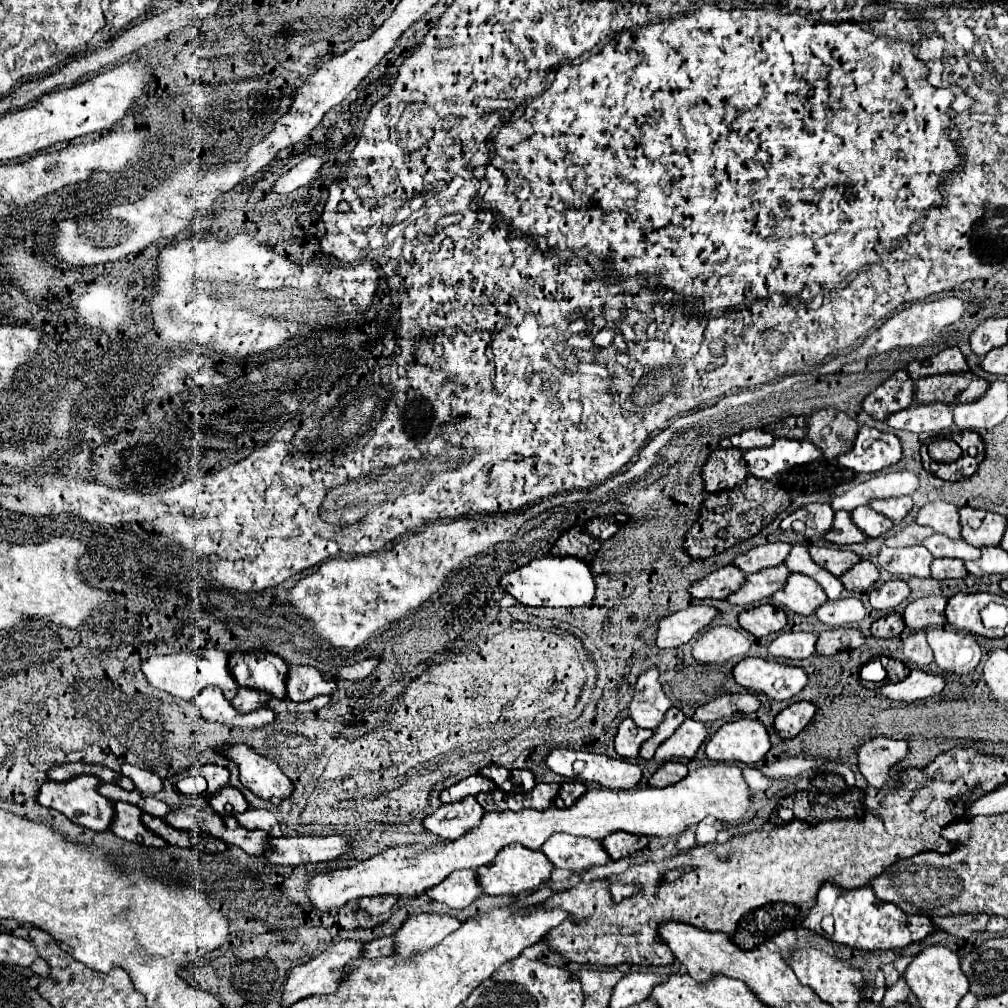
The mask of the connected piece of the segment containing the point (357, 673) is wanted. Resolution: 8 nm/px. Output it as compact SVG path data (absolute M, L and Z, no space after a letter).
M367 658L363 662L340 669L337 676L344 680L359 680L359 678L369 676L377 668L377 664L379 664L379 658Z

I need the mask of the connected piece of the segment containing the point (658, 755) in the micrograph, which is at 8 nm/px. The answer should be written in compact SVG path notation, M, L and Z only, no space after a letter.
M687 718L677 732L667 738L655 752L655 762L663 764L669 760L679 760L679 758L687 758L691 760L695 756L695 752L699 750L699 746L703 744L703 740L707 738L707 728L703 722L691 720Z

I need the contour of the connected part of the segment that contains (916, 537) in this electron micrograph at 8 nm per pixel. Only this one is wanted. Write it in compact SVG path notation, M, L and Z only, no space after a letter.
M909 524L905 528L901 528L899 532L893 532L885 538L887 546L913 546L913 544L921 544L927 536L931 536L933 530L927 526L919 526L919 524Z

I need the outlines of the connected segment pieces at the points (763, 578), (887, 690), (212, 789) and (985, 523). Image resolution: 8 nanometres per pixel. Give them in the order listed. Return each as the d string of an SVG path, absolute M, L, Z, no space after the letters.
M779 564L775 568L767 568L763 572L745 576L743 586L727 596L729 604L741 604L741 606L753 606L763 598L769 598L773 592L777 592L781 588L781 584L785 584L789 570Z
M911 670L911 674L901 682L889 682L881 686L881 692L899 702L911 702L911 698L919 696L935 696L943 690L945 678L941 674L931 674L923 670Z
M205 764L205 766L197 766L195 772L207 780L207 784L209 784L209 788L207 788L207 792L205 792L207 796L219 792L219 788L225 788L227 782L229 782L229 770L223 768L223 766Z
M971 506L959 508L961 516L961 534L963 540L971 546L983 548L983 546L997 546L1001 542L1001 536L1007 526L1007 518L995 512L977 510Z

